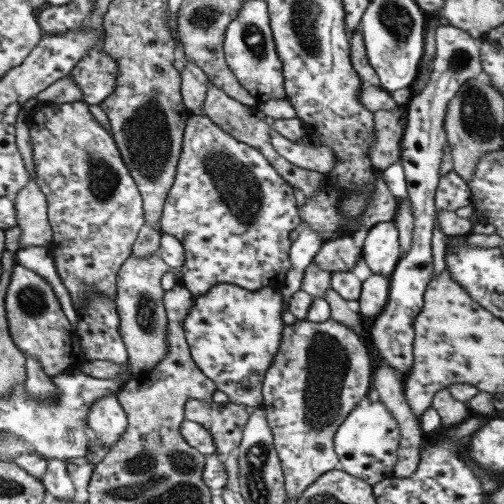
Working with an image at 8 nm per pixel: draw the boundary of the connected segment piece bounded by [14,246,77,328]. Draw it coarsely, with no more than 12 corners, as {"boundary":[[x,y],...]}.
{"boundary":[[24,246],[15,260],[51,286],[67,320],[77,315],[49,246]]}

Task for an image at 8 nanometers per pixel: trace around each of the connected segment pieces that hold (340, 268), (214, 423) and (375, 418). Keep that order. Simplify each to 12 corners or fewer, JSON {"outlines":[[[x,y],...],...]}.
{"outlines":[[[351,237],[321,242],[311,263],[331,274],[348,271],[362,249]],[[190,398],[184,419],[227,456],[248,421],[244,406]],[[363,398],[332,444],[337,469],[370,485],[393,477],[398,424]]]}

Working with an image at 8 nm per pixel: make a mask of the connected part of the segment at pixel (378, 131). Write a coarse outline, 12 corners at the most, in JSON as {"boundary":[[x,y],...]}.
{"boundary":[[406,106],[373,113],[368,153],[378,171],[400,159]]}

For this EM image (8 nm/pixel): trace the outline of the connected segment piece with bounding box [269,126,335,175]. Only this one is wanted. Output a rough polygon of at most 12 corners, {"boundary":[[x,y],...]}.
{"boundary":[[272,126],[270,145],[287,162],[325,175],[334,154],[287,140]]}

